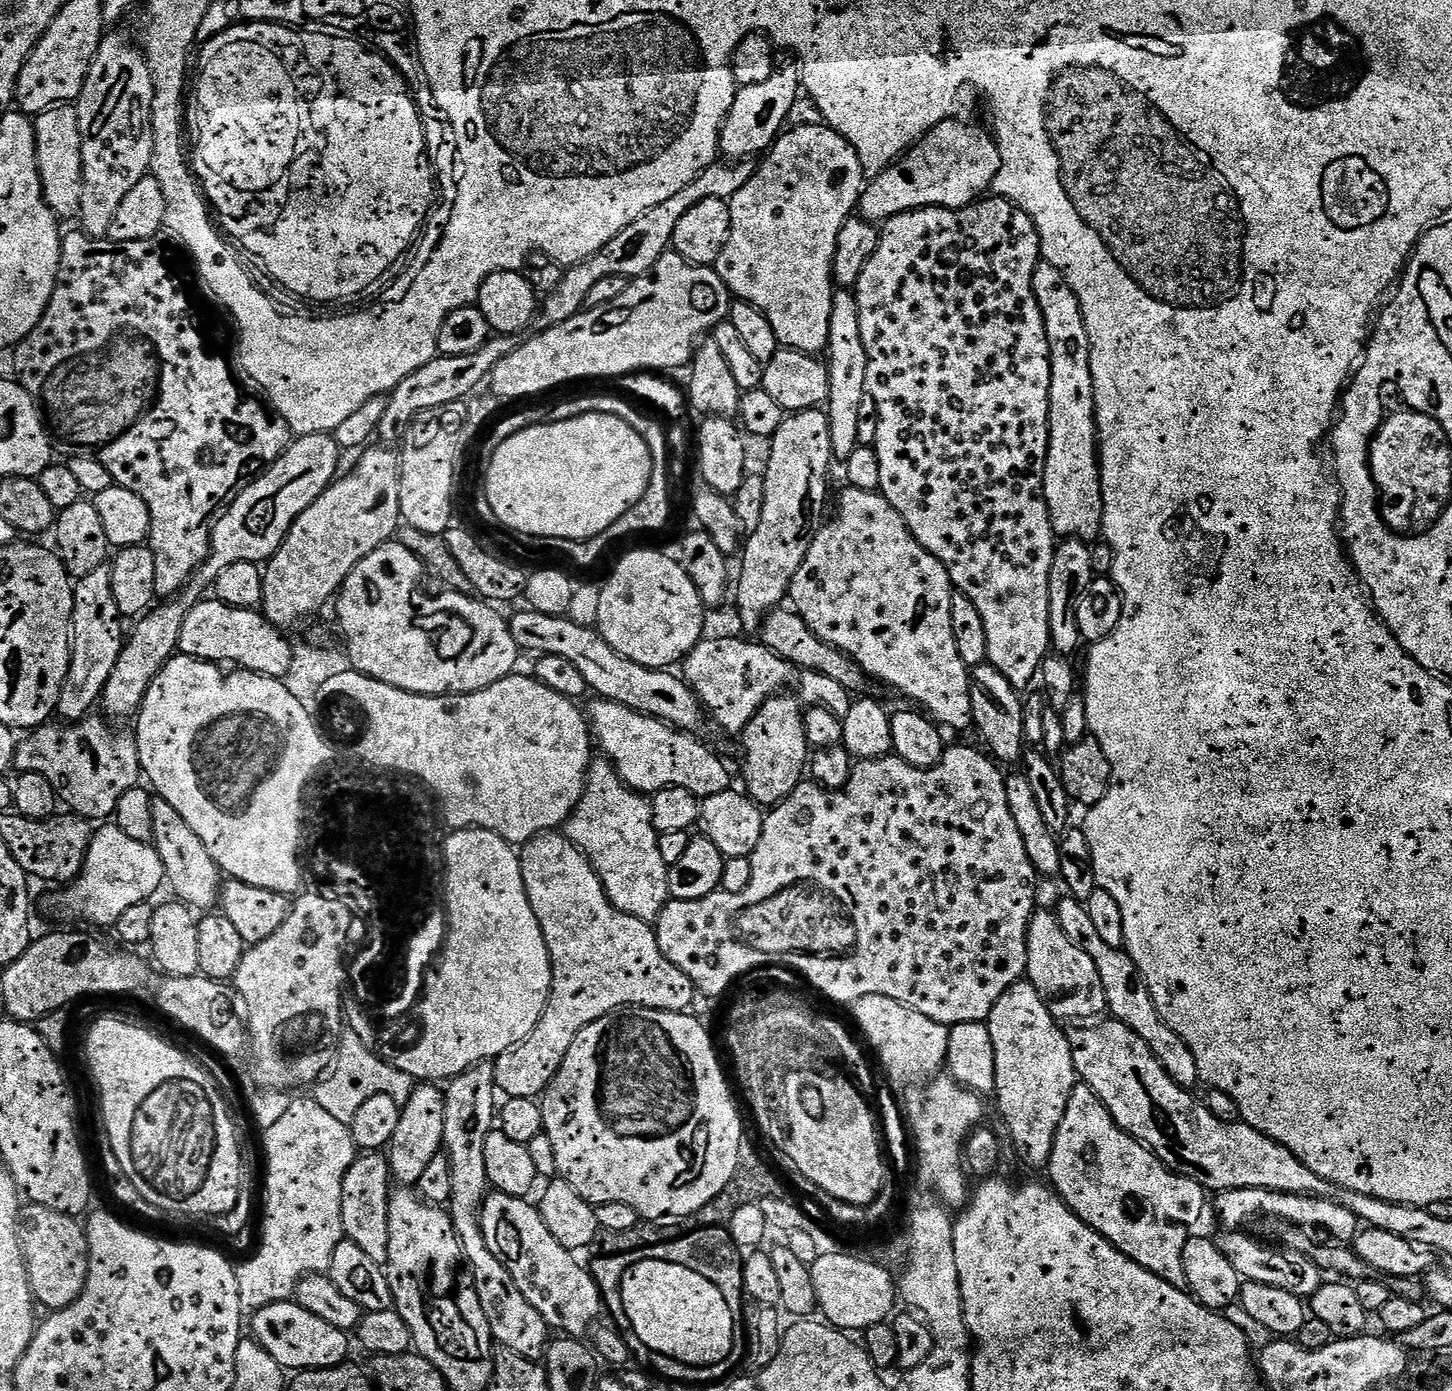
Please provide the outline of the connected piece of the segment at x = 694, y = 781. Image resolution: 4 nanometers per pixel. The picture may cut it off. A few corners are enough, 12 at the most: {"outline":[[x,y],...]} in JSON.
{"outline":[[618,702],[586,708],[595,743],[635,792],[733,787],[691,732]]}

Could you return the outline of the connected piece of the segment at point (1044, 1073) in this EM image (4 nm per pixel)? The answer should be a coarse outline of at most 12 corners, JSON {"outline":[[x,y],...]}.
{"outline":[[1021,978],[990,1010],[996,1108],[1043,1169],[1078,1083],[1068,1032]]}

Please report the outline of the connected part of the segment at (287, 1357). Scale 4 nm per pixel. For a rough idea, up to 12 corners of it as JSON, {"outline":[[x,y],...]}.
{"outline":[[283,1300],[251,1339],[285,1370],[339,1368],[349,1333]]}

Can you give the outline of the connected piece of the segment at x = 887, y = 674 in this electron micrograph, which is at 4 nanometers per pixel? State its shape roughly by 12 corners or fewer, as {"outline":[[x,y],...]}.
{"outline":[[845,487],[791,607],[945,729],[973,727],[948,571]]}

